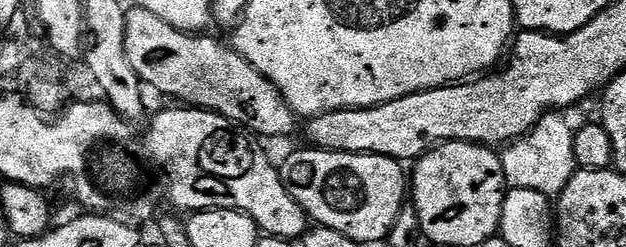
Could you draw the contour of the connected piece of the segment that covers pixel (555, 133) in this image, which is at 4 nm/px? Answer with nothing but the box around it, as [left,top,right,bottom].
[502,111,578,199]

